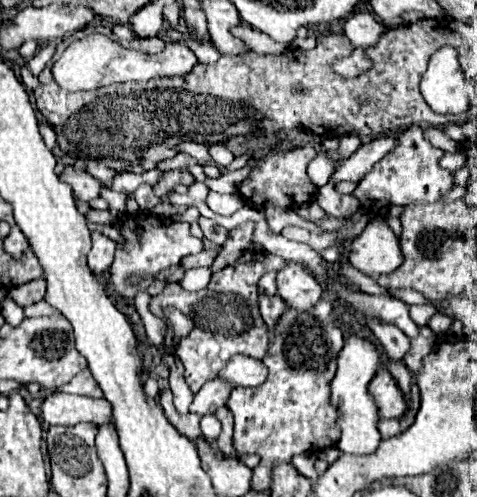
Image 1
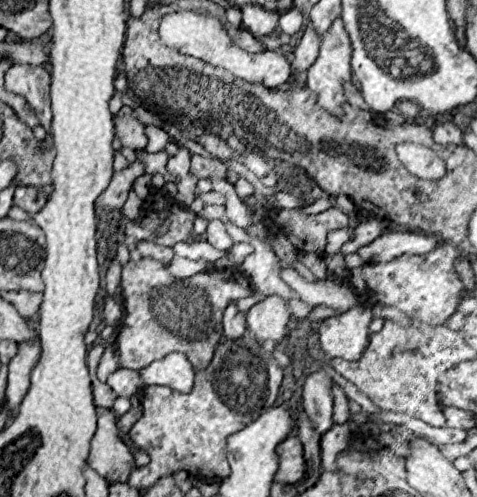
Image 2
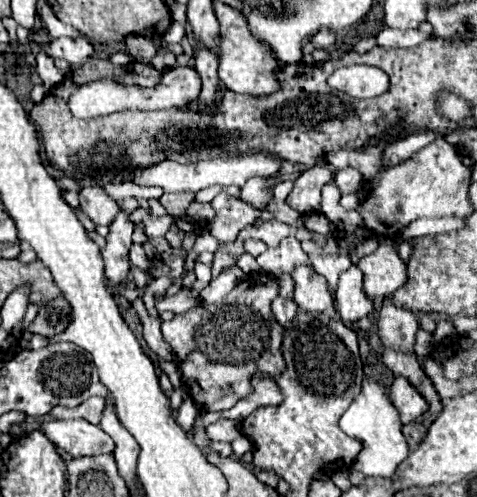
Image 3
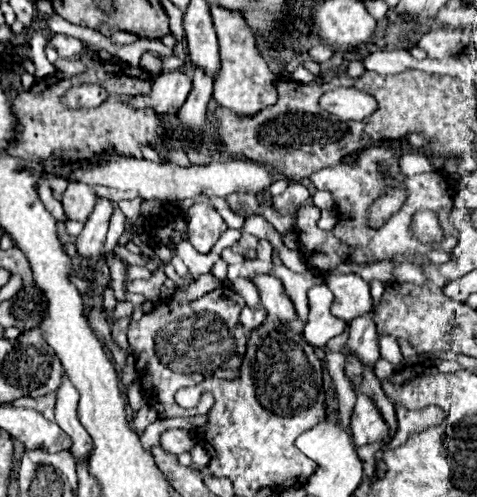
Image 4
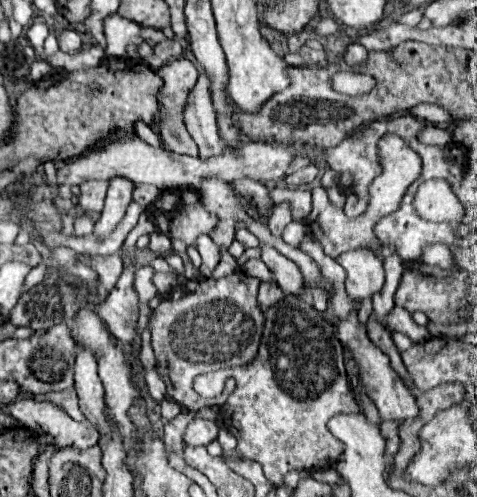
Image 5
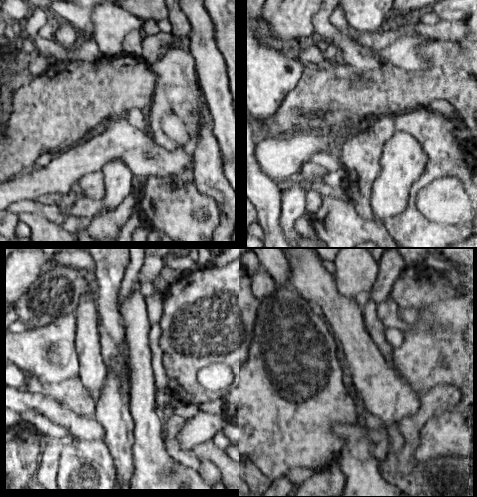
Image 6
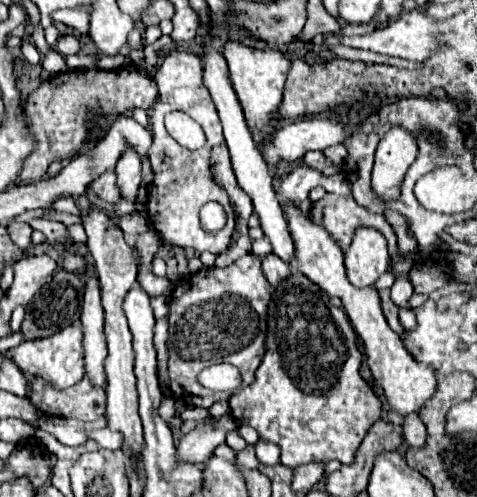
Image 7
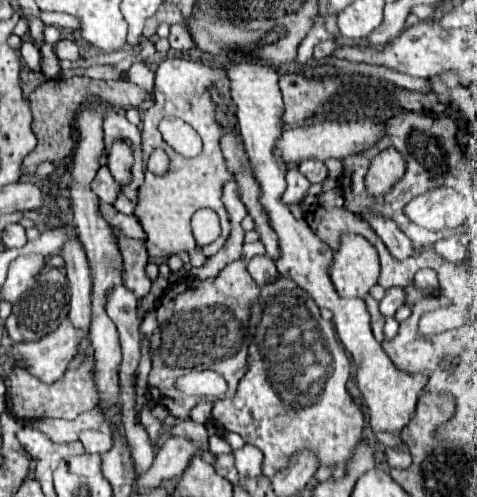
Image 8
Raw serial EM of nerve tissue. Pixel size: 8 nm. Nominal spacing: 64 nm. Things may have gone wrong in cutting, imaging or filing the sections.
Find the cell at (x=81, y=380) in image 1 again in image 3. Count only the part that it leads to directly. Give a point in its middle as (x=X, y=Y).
(x=92, y=410)

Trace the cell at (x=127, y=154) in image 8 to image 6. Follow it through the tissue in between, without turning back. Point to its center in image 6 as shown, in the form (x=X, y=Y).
(x=118, y=179)

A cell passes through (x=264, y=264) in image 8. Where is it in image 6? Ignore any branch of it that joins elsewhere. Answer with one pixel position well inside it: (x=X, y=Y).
(x=263, y=286)

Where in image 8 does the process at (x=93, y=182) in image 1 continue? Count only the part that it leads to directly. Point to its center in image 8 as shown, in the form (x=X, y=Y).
(x=104, y=185)

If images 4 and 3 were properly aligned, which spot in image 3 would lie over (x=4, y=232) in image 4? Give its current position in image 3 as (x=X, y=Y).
(x=29, y=243)

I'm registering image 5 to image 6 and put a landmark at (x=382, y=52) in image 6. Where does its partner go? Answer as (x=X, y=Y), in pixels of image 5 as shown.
(x=374, y=54)

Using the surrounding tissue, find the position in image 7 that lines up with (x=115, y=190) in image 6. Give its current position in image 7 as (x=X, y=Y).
(x=126, y=195)

